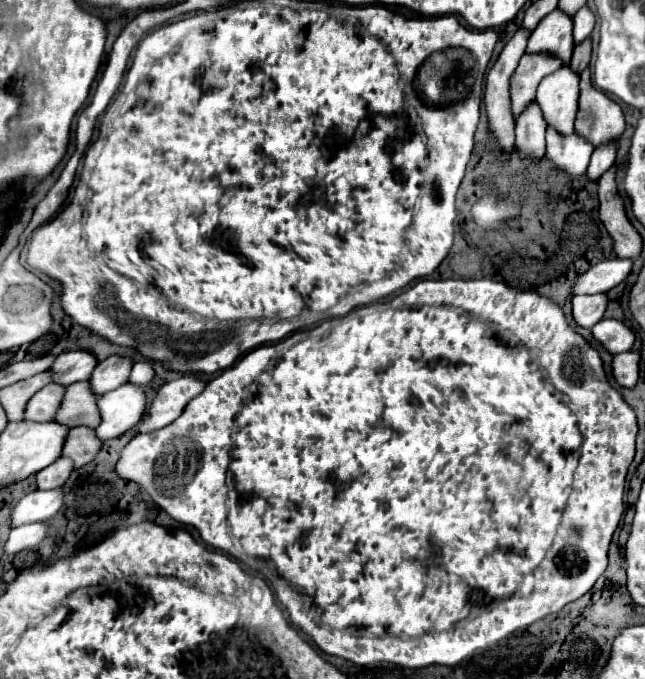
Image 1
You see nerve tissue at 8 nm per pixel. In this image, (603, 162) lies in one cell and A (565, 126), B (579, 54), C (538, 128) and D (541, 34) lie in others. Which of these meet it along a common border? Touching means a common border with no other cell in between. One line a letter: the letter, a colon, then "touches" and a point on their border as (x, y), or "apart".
A: apart
B: apart
C: apart
D: apart

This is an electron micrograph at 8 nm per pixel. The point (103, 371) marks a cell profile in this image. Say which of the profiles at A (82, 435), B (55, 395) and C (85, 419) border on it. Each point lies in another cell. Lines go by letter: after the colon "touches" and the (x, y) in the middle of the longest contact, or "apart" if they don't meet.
A: apart
B: apart
C: touches (92, 388)

